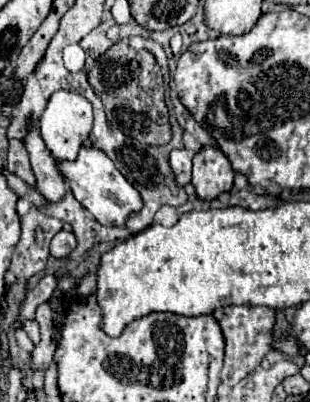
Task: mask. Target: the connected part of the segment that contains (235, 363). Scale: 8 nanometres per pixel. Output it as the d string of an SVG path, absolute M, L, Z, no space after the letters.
M230 305L220 307L214 313L214 319L222 327L222 335L226 341L226 355L222 367L222 383L236 385L244 375L254 371L262 357L268 353L268 343L272 343L272 327L274 327L274 311L268 307L248 307L248 305Z

